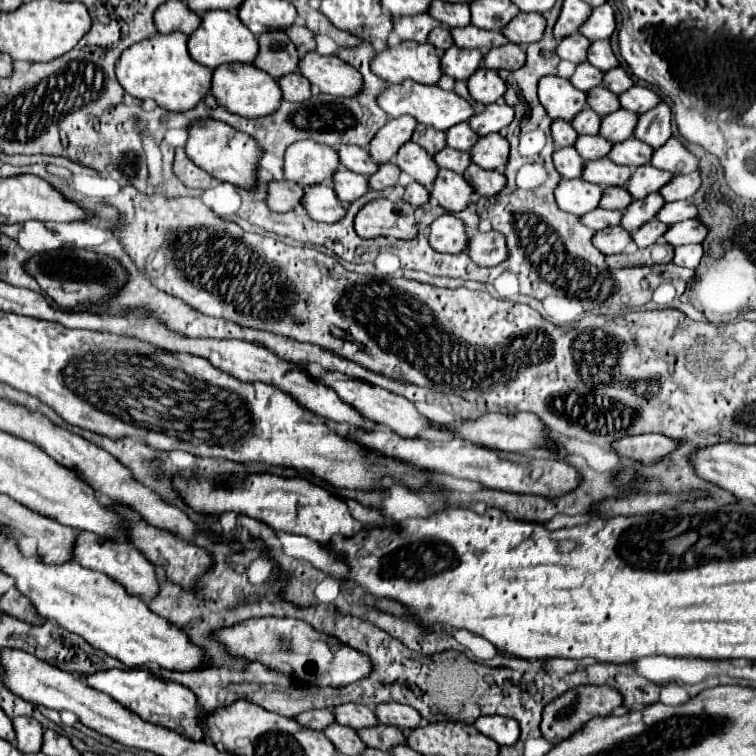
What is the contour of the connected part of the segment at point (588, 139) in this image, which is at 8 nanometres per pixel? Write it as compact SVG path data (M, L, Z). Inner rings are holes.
M579 136L579 140L575 142L575 148L589 162L589 160L605 158L611 152L613 144L609 140L605 140L603 136Z

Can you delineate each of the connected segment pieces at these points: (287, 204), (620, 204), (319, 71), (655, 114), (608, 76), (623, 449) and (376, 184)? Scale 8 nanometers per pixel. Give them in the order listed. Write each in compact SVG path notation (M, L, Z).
M271 182L267 204L273 212L289 212L301 204L303 188L295 182Z
M605 188L603 192L603 200L601 200L601 208L609 208L609 210L625 210L631 204L631 194L625 188Z
M309 52L303 56L299 70L323 94L351 98L363 90L361 74L337 56L321 56L317 52Z
M663 102L659 108L639 116L639 128L635 138L647 142L653 148L661 148L671 138L671 108Z
M613 68L613 70L605 72L603 84L605 84L605 88L609 88L613 94L623 94L623 92L627 92L627 90L633 86L633 80L631 80L631 76L629 76L623 68Z
M641 434L641 436L623 436L613 442L613 450L623 456L631 458L635 462L645 464L657 464L663 458L667 458L675 448L679 446L679 440L673 440L663 434Z
M381 164L379 172L375 172L375 176L369 176L369 184L373 190L385 190L389 186L397 186L397 180L401 176L399 166L391 164Z

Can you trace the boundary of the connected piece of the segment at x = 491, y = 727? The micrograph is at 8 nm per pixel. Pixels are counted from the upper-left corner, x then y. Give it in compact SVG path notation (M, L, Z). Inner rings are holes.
M481 716L475 728L495 740L499 746L511 746L519 740L519 724L507 716Z

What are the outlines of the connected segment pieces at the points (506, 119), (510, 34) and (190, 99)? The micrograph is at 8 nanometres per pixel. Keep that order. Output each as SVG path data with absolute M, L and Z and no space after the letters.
M495 102L485 106L483 112L475 114L469 124L471 128L475 128L475 132L479 132L479 136L487 136L491 132L501 132L503 128L507 128L515 118L515 112L511 106L507 106L505 102Z
M519 14L517 20L511 20L511 24L507 24L507 28L503 28L501 32L513 42L513 44L519 44L519 46L525 46L525 44L533 44L533 42L539 42L543 38L543 32L545 32L545 18L539 16L539 14Z
M173 32L167 36L157 34L149 40L133 44L119 58L115 72L119 84L131 96L139 100L151 98L157 102L157 106L171 112L185 112L195 108L211 90L211 76L213 76L213 70L203 68L201 64L195 64L195 60L191 60L187 50L187 36L181 32Z

